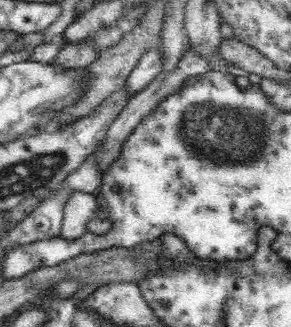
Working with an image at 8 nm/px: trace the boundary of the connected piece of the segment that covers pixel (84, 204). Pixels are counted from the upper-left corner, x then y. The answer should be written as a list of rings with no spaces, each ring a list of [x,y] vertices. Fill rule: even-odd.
[[[74,194],[64,210],[61,235],[65,239],[80,238],[90,231],[90,222],[103,217],[99,194]]]

